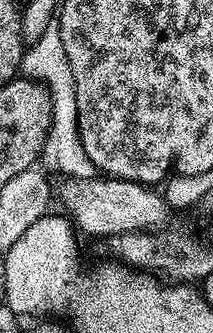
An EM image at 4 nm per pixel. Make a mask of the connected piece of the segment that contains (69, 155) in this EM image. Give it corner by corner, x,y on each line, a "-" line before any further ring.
59,28
48,29
40,41
31,42
25,48
20,73
29,77
31,81
42,83
50,91
52,114
50,131
42,154
43,164
48,164
56,173
65,173
68,179
93,176
90,155
82,151
82,139
78,135
78,99
74,91
74,71
70,71
70,63
66,59
66,47
62,47

